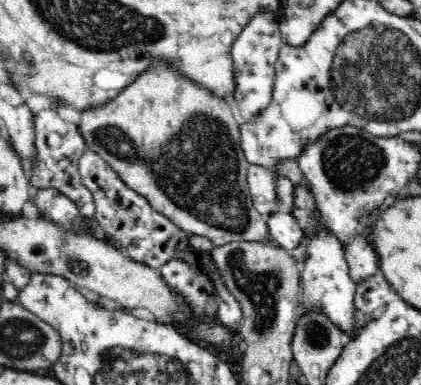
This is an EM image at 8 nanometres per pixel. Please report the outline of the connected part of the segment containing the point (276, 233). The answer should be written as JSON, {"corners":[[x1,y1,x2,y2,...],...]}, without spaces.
{"corners":[[275,210,266,215,266,223,272,240,281,248,293,250,300,245,304,231,292,213]]}

